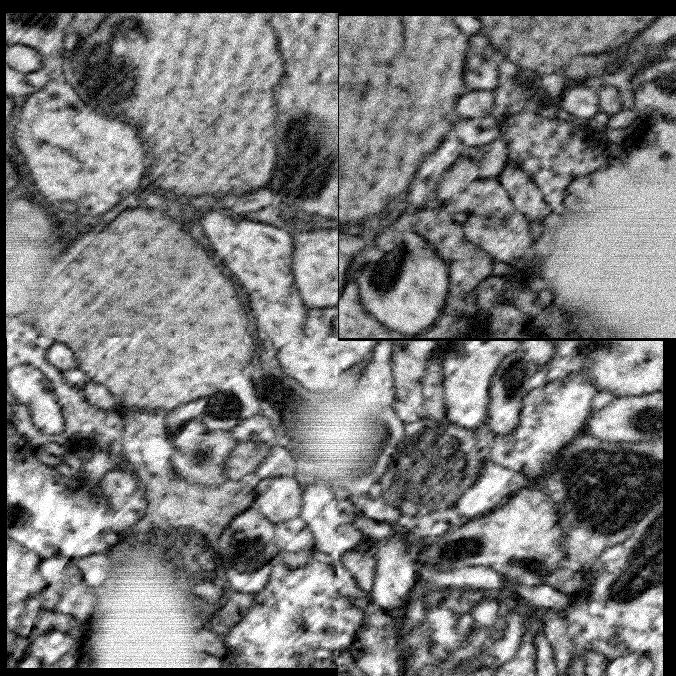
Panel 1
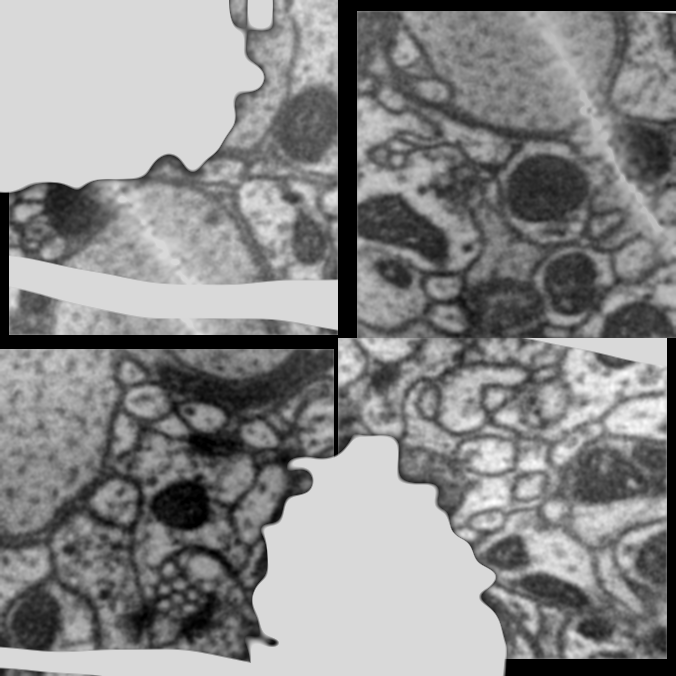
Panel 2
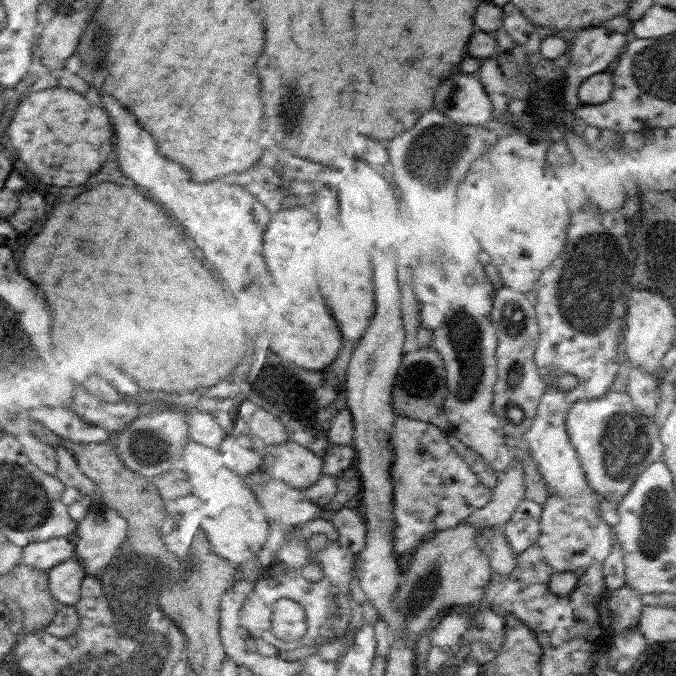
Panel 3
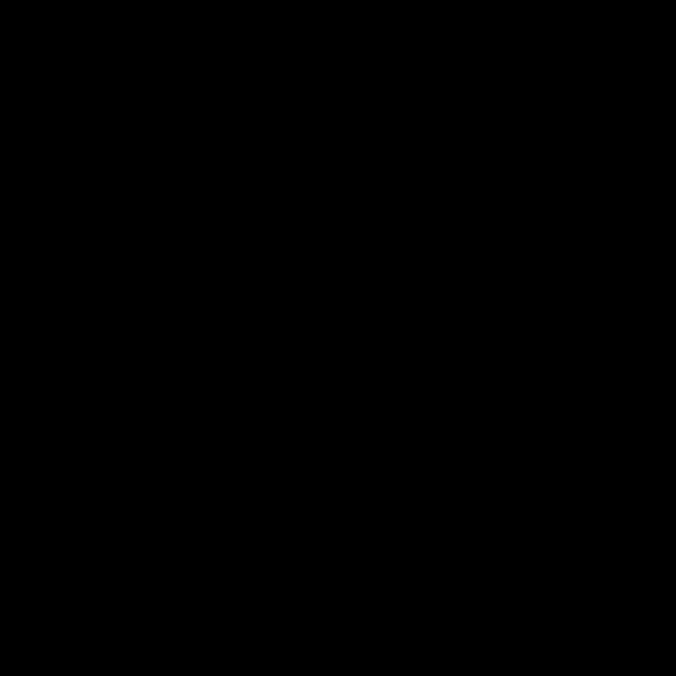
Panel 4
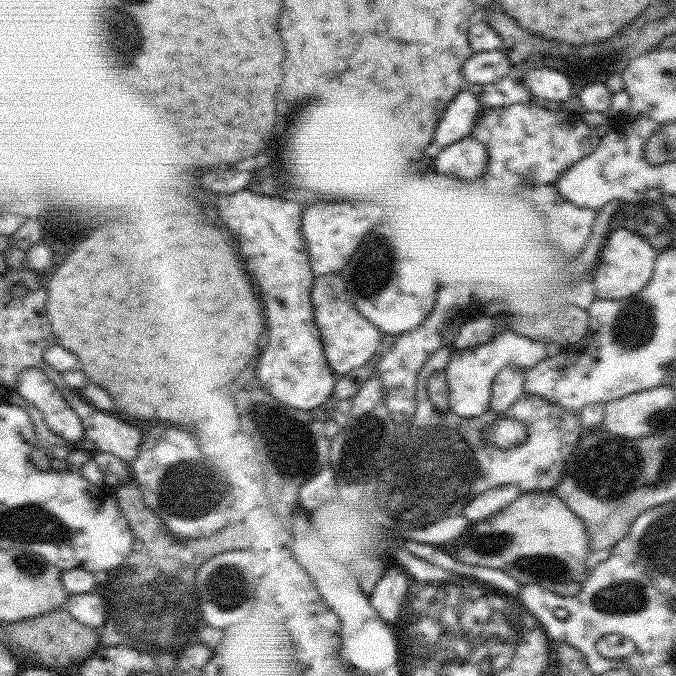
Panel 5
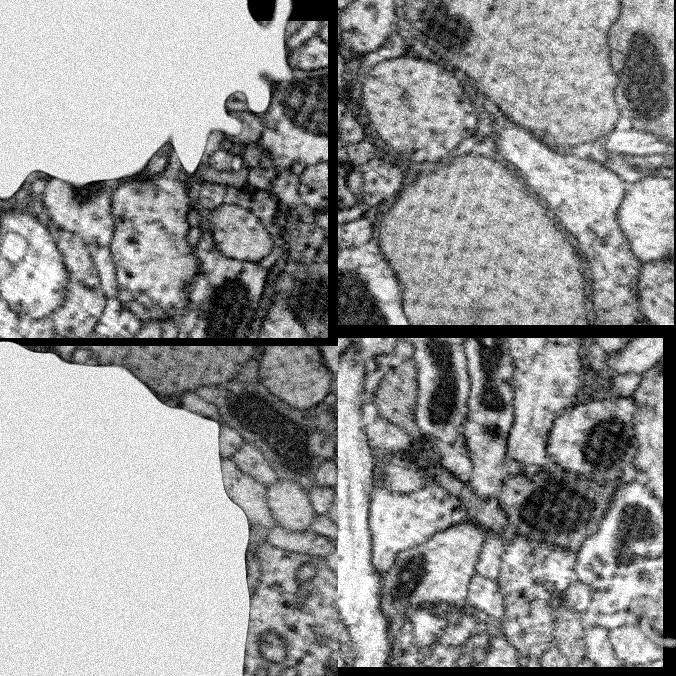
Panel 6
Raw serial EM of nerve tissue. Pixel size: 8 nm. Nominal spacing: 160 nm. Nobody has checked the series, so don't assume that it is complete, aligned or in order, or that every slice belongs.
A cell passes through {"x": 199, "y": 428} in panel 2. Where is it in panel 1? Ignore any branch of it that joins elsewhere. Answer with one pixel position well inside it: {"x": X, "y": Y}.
{"x": 582, "y": 101}

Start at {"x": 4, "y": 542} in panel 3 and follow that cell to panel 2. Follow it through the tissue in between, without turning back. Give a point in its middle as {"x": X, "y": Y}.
{"x": 379, "y": 291}

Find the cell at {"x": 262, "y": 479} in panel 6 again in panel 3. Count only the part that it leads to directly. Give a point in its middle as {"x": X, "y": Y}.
{"x": 269, "y": 427}

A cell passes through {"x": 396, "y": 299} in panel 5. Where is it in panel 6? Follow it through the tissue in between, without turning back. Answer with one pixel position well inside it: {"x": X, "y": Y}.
{"x": 32, "y": 278}

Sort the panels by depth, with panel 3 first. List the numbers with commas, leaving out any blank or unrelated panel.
3, 6, 1, 5, 2

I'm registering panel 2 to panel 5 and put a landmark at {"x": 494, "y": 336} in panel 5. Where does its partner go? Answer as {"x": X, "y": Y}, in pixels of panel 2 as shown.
{"x": 480, "y": 354}

